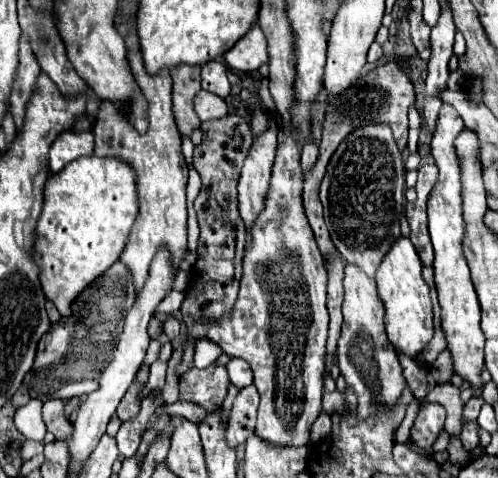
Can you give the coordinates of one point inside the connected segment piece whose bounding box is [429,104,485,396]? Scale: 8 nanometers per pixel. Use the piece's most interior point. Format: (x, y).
(460, 313)

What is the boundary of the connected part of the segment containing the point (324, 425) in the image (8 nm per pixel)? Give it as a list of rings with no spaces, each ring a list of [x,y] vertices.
[[[321,412],[319,418],[317,418],[317,422],[311,428],[311,440],[317,442],[317,440],[325,438],[329,432],[331,432],[331,418],[327,418],[327,414]]]

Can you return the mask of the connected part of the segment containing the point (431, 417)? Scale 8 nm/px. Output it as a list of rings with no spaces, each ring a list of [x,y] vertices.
[[[423,404],[411,428],[411,442],[419,448],[431,450],[443,424],[445,424],[445,408],[439,404]]]

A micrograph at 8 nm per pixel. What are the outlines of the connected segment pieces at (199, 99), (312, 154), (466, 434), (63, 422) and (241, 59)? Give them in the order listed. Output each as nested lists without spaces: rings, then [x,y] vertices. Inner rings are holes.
[[[201,90],[193,98],[193,106],[195,106],[195,112],[197,112],[201,122],[207,122],[207,120],[213,120],[213,118],[223,118],[223,116],[229,114],[225,100],[219,98],[217,94],[207,92],[207,90]]]
[[[313,141],[306,143],[303,147],[301,154],[301,166],[304,173],[313,167],[318,158],[318,153],[319,148]]]
[[[469,422],[463,426],[461,430],[461,442],[463,442],[463,448],[465,452],[471,452],[477,444],[479,444],[479,436],[477,436],[477,422]]]
[[[47,400],[43,404],[43,422],[45,422],[47,430],[57,440],[67,440],[73,432],[71,422],[63,414],[63,402],[61,400]]]
[[[255,24],[231,50],[223,54],[225,64],[235,72],[251,74],[267,64],[267,42],[261,28]]]

